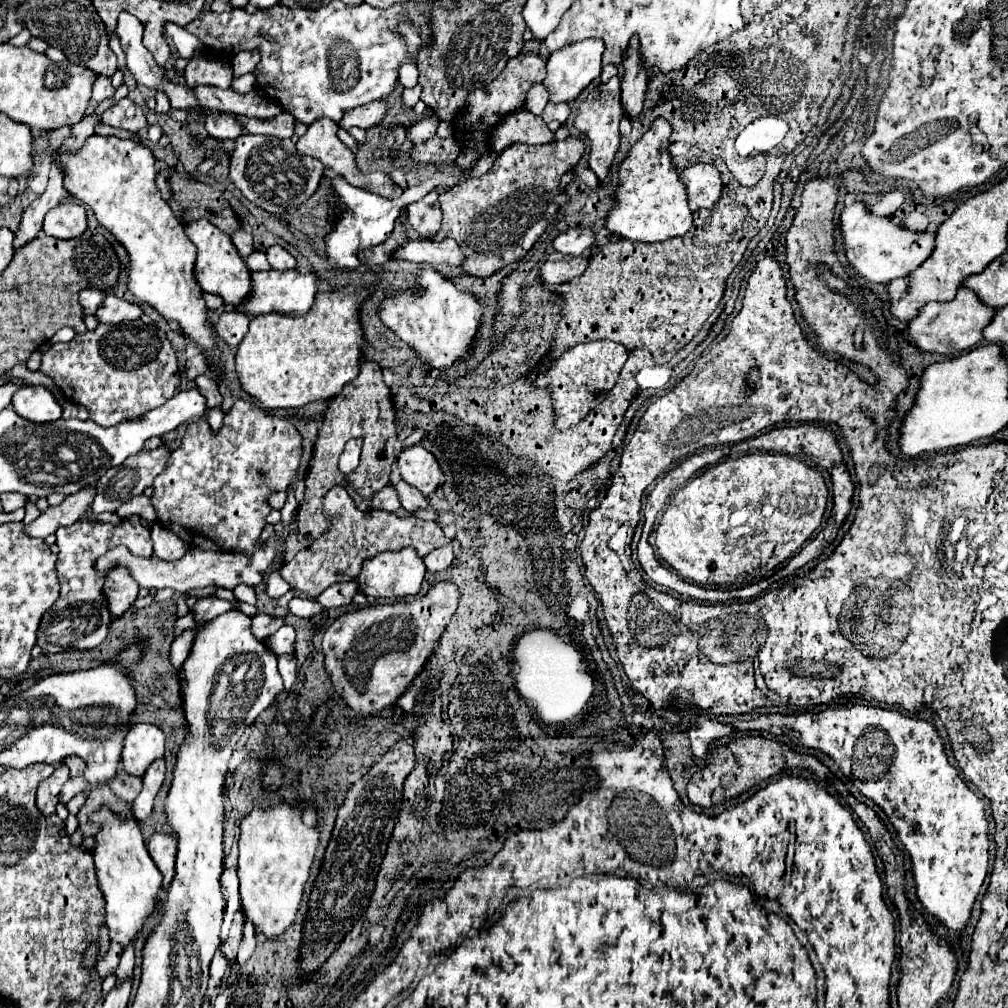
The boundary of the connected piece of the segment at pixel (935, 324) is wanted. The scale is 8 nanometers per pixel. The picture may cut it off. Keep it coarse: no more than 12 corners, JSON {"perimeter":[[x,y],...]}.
{"perimeter":[[960,286],[910,320],[910,342],[944,356],[982,342],[996,310]]}

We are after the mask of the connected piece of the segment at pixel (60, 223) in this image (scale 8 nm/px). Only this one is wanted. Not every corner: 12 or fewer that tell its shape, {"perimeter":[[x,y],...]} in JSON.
{"perimeter":[[60,204],[44,218],[44,232],[76,238],[86,230],[80,204]]}

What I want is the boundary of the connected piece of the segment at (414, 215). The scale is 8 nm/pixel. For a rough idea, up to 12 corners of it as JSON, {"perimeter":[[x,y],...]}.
{"perimeter":[[437,188],[408,206],[408,222],[424,240],[434,240],[442,220]]}

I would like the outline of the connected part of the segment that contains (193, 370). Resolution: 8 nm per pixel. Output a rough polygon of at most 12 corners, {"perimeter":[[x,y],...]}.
{"perimeter":[[202,354],[186,360],[186,378],[206,374],[206,360]]}

